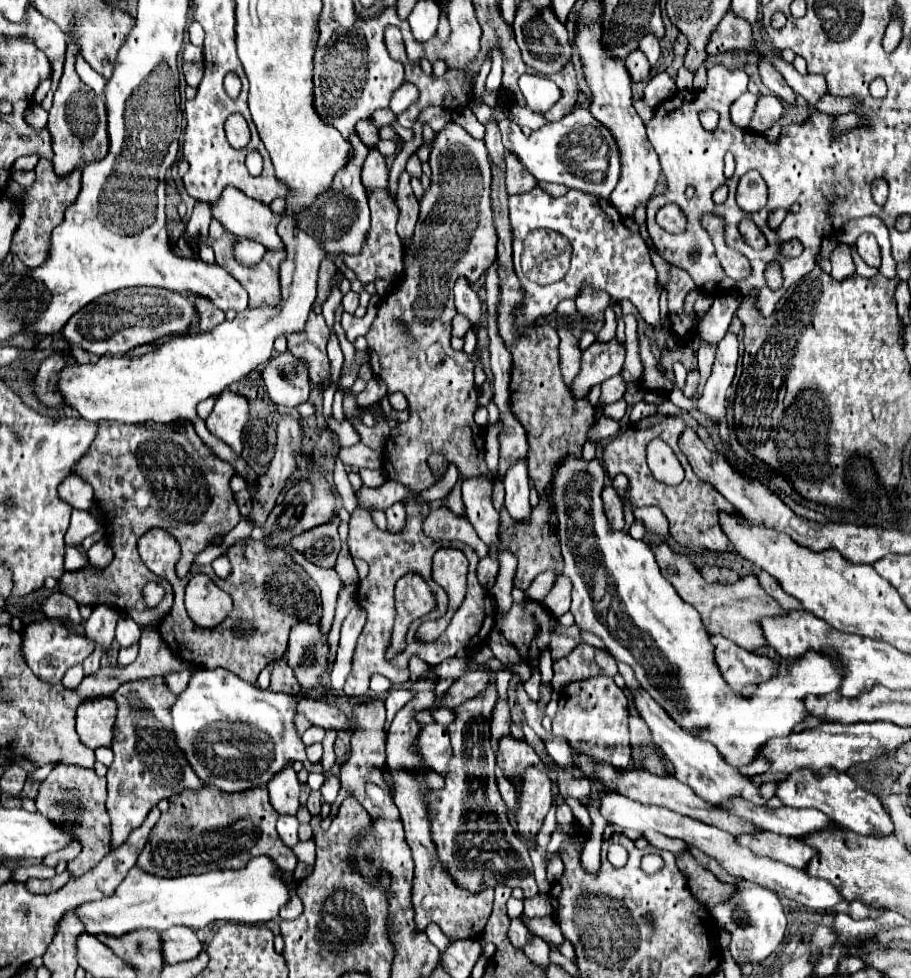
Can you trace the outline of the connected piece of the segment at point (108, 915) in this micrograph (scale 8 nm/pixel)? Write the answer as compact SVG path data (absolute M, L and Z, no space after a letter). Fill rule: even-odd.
M268 856L252 858L240 870L210 870L198 876L158 878L134 866L116 892L108 898L86 902L76 908L76 916L84 924L84 932L96 936L100 932L122 936L126 932L148 928L162 932L170 926L204 928L212 922L258 924L278 918L278 910L288 902L288 886L276 876L280 872Z

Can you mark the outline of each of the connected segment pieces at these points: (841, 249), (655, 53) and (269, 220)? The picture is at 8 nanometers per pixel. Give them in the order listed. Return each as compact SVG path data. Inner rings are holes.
M836 244L836 248L830 254L830 262L832 262L830 276L836 280L848 278L852 272L856 272L852 256L850 256L850 246L846 246L846 244Z
M654 36L642 38L642 42L638 44L638 50L642 50L646 54L650 66L654 66L658 62L658 58L660 58L660 44L658 44L658 40Z
M234 186L224 188L218 202L212 204L212 214L234 236L256 240L266 250L282 248L282 240L276 234L280 214L274 214L266 204L248 198Z

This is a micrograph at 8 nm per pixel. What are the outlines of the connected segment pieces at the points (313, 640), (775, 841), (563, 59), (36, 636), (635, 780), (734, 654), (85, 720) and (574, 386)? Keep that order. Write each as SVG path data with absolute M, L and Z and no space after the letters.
M300 622L290 632L288 644L288 666L296 672L296 678L304 688L312 688L320 682L320 674L328 662L328 642L320 634L318 624Z
M762 832L758 838L738 838L738 842L750 848L758 856L768 856L798 870L806 870L808 862L816 856L816 850L794 838L782 838L778 834Z
M522 6L522 10L516 12L516 20L512 28L522 52L524 64L534 68L536 72L540 74L560 72L572 60L572 42L570 42L568 30L550 10L546 10L546 20L542 20L542 14L538 14L538 10L530 10L530 6Z
M44 620L24 628L24 640L22 640L24 658L38 678L52 684L58 684L68 668L82 664L84 658L88 658L94 652L94 648L96 648L94 642L86 634L76 632L72 624L64 624L58 620Z
M600 770L598 774L602 774L602 782L610 782L610 786L614 786L614 790L618 790L618 794L622 796L628 796L632 800L638 800L642 804L656 804L656 806L664 806L672 812L678 812L682 816L688 816L688 818L694 818L694 820L700 820L704 824L710 824L710 826L716 826L724 832L730 832L734 836L742 836L742 834L758 834L762 832L762 828L746 818L740 818L740 816L734 816L726 810L722 810L720 806L714 806L706 800L702 800L700 796L694 794L694 790L690 790L690 786L678 782L674 776L654 776L650 772L636 772L636 770L626 770L626 774L614 774L614 770Z
M712 636L710 640L716 648L714 654L722 670L722 676L726 676L726 682L732 690L742 692L742 688L746 688L748 684L758 684L770 678L774 670L778 670L778 664L768 656L742 650L724 636Z
M110 698L98 702L84 702L76 710L76 732L84 746L110 748L114 740L114 722L116 722L116 702Z
M616 340L608 344L592 344L586 350L582 350L580 372L570 384L572 398L586 398L588 390L594 384L602 384L604 380L620 374L624 354L626 354L624 346L620 346Z

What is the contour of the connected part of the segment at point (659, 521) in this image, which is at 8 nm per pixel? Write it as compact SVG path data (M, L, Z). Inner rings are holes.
M650 506L634 508L634 517L643 521L648 532L652 532L652 534L656 534L656 536L660 536L660 540L662 540L664 544L672 546L672 544L670 544L670 540L668 540L668 520L666 520L666 516L658 510L658 507Z

